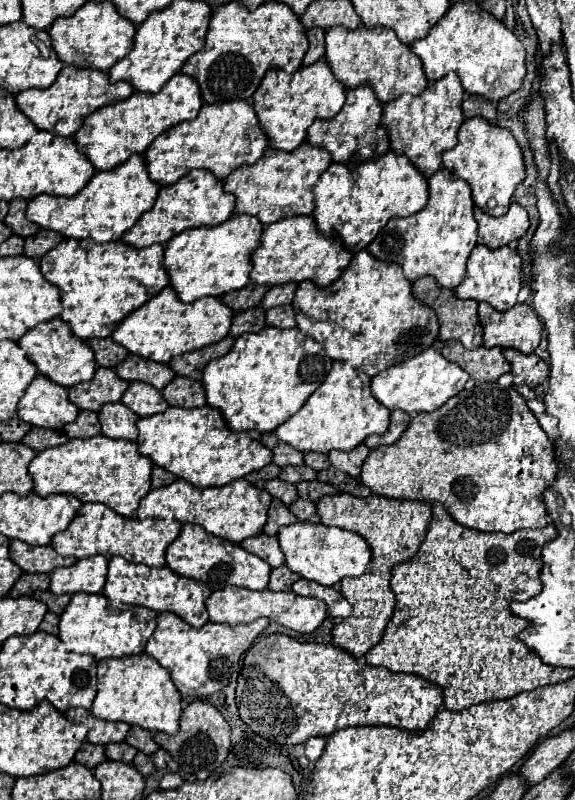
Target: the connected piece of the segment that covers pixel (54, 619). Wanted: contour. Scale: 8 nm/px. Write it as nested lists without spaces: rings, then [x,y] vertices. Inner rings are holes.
[[[48,612],[44,616],[44,620],[40,622],[40,630],[48,632],[48,634],[58,634],[58,616],[52,614],[52,612]]]

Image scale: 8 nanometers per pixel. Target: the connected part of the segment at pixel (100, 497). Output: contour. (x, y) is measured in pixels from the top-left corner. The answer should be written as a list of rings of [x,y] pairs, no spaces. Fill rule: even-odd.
[[[102,434],[92,438],[74,438],[68,444],[42,450],[28,466],[34,492],[40,496],[72,494],[80,502],[102,502],[116,514],[136,518],[140,500],[150,492],[152,462],[138,454],[136,442],[114,440]]]

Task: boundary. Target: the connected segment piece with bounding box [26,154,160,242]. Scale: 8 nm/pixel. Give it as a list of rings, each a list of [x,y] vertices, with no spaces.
[[[130,156],[112,172],[96,172],[92,180],[72,198],[56,198],[40,194],[28,202],[26,218],[44,230],[60,232],[66,238],[86,238],[92,242],[116,242],[132,228],[138,218],[154,206],[160,186],[148,178],[144,158]]]

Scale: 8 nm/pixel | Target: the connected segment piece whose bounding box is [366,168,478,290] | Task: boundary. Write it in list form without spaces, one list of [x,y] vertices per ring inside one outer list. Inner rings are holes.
[[[442,168],[428,178],[428,192],[428,204],[418,214],[392,218],[366,250],[382,262],[402,266],[402,272],[410,282],[422,276],[432,276],[438,286],[454,290],[466,274],[466,262],[478,238],[470,186],[466,180],[460,180]]]

